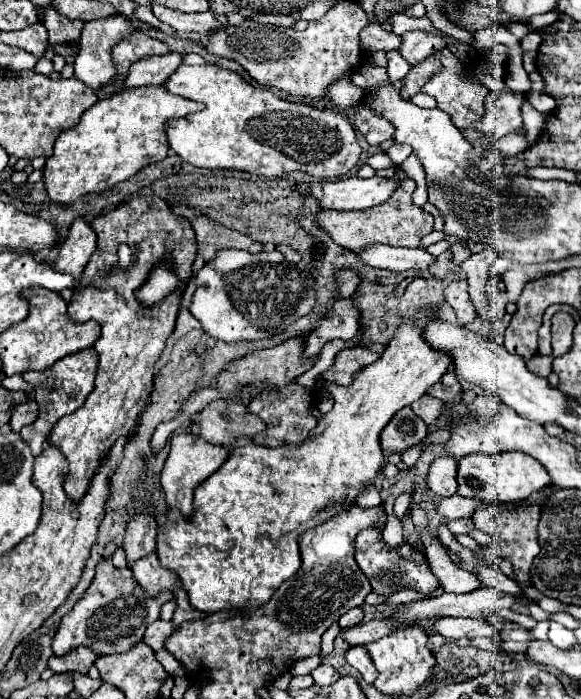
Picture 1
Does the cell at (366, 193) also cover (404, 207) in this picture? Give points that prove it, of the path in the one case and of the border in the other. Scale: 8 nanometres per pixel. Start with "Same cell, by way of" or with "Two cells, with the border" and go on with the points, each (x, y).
Two cells, with the border (345, 211), (369, 210), (374, 208), (374, 206), (380, 206), (380, 204), (388, 202), (392, 194), (397, 190), (399, 180)

